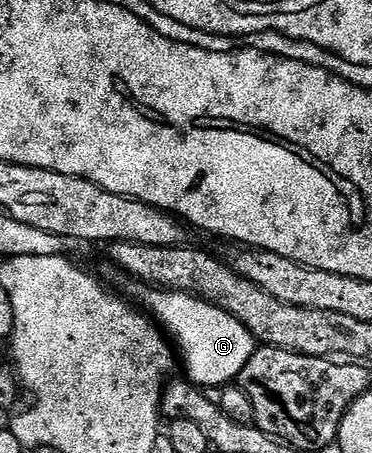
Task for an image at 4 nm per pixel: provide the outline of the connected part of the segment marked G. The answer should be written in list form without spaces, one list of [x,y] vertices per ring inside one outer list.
[[[150,287],[145,291],[147,292],[145,312],[152,315],[153,320],[172,338],[180,354],[181,364],[182,361],[186,364],[185,376],[189,380],[199,387],[210,387],[206,385],[225,387],[239,377],[244,363],[248,363],[248,359],[256,348],[254,337],[240,319],[233,317],[228,310],[221,309],[210,301],[205,301],[203,297],[193,297],[191,293],[167,291],[161,287]]]

